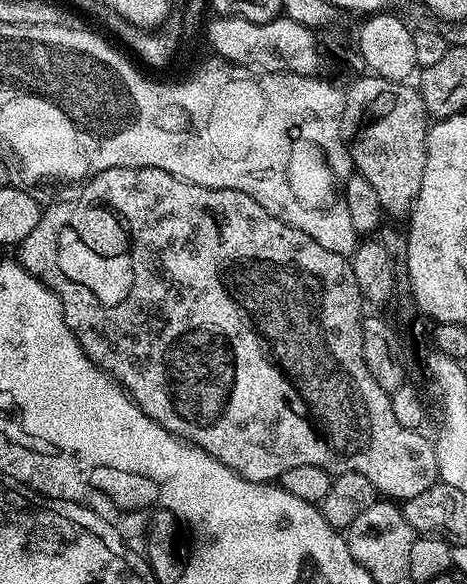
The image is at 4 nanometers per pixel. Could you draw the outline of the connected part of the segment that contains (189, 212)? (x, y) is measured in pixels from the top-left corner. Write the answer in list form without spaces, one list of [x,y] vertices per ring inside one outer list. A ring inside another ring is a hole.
[[[113,167],[93,176],[85,187],[94,197],[110,199],[116,207],[120,207],[134,229],[138,253],[134,259],[136,271],[132,271],[134,281],[130,295],[118,305],[100,305],[84,287],[68,283],[64,277],[60,277],[56,271],[58,263],[54,259],[56,239],[62,237],[62,231],[48,233],[37,224],[36,229],[32,229],[32,233],[28,233],[28,237],[24,237],[24,241],[17,248],[16,258],[25,271],[35,275],[41,283],[57,293],[58,300],[62,302],[64,317],[68,321],[68,329],[72,329],[72,333],[80,341],[86,356],[121,383],[136,406],[148,418],[171,431],[179,439],[216,457],[216,461],[228,465],[228,469],[232,469],[239,477],[253,483],[281,480],[282,475],[296,465],[320,465],[333,476],[353,471],[364,473],[364,477],[372,481],[375,492],[382,494],[383,491],[386,494],[383,496],[391,500],[405,501],[416,497],[416,493],[424,493],[424,489],[439,482],[433,442],[429,438],[426,440],[421,430],[404,429],[404,425],[396,421],[390,404],[390,392],[380,389],[380,385],[376,385],[376,377],[368,373],[362,344],[364,300],[360,285],[356,285],[356,273],[352,273],[352,265],[347,256],[332,253],[332,249],[324,249],[324,245],[312,241],[308,233],[272,217],[272,213],[256,205],[256,201],[252,201],[248,193],[240,193],[236,189],[212,189],[204,185],[192,185],[188,181],[172,177],[172,173],[164,173],[164,169]]]

